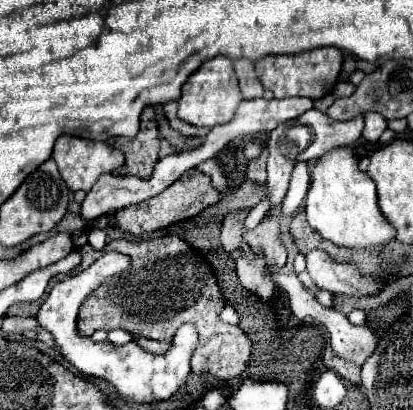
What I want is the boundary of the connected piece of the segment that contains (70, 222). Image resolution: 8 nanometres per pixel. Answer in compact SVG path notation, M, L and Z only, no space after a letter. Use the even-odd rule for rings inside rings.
M68 212L54 228L56 228L56 232L76 232L76 230L84 230L88 224L86 222L82 222L82 218L78 216L78 214L72 214L72 212Z

